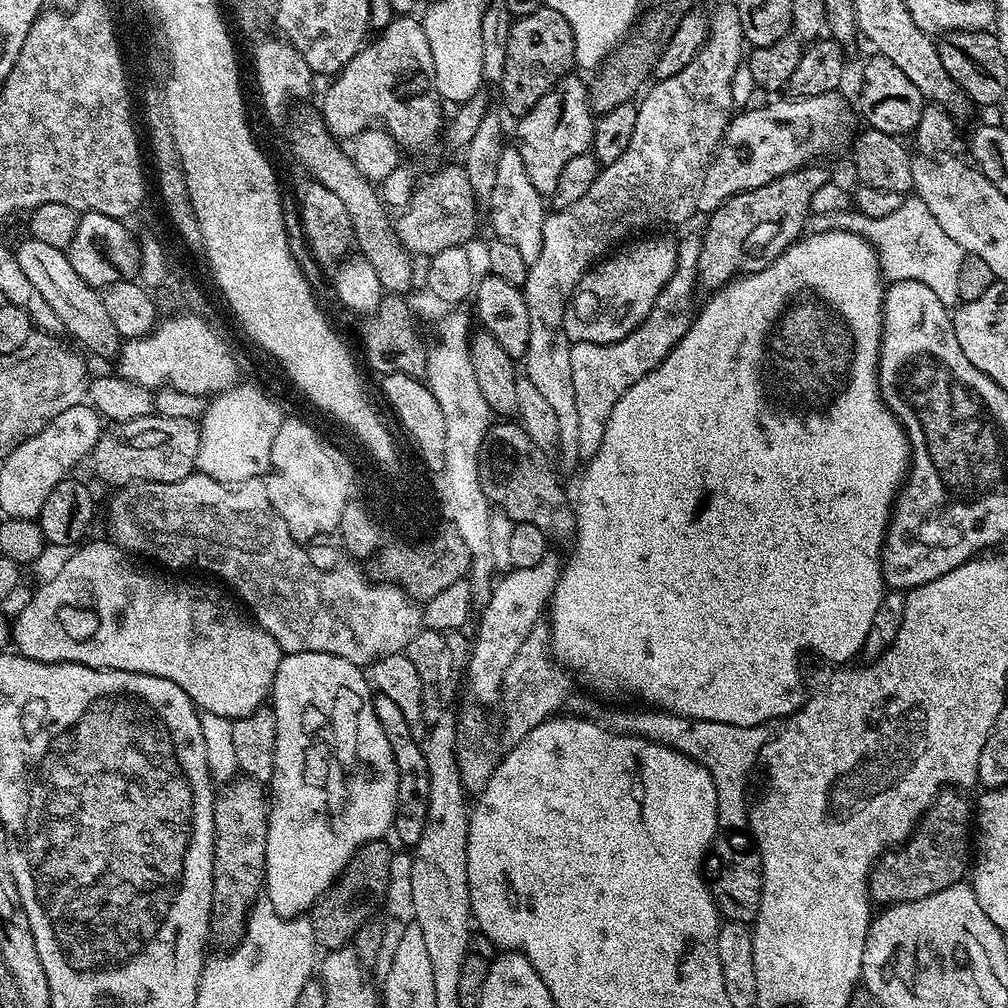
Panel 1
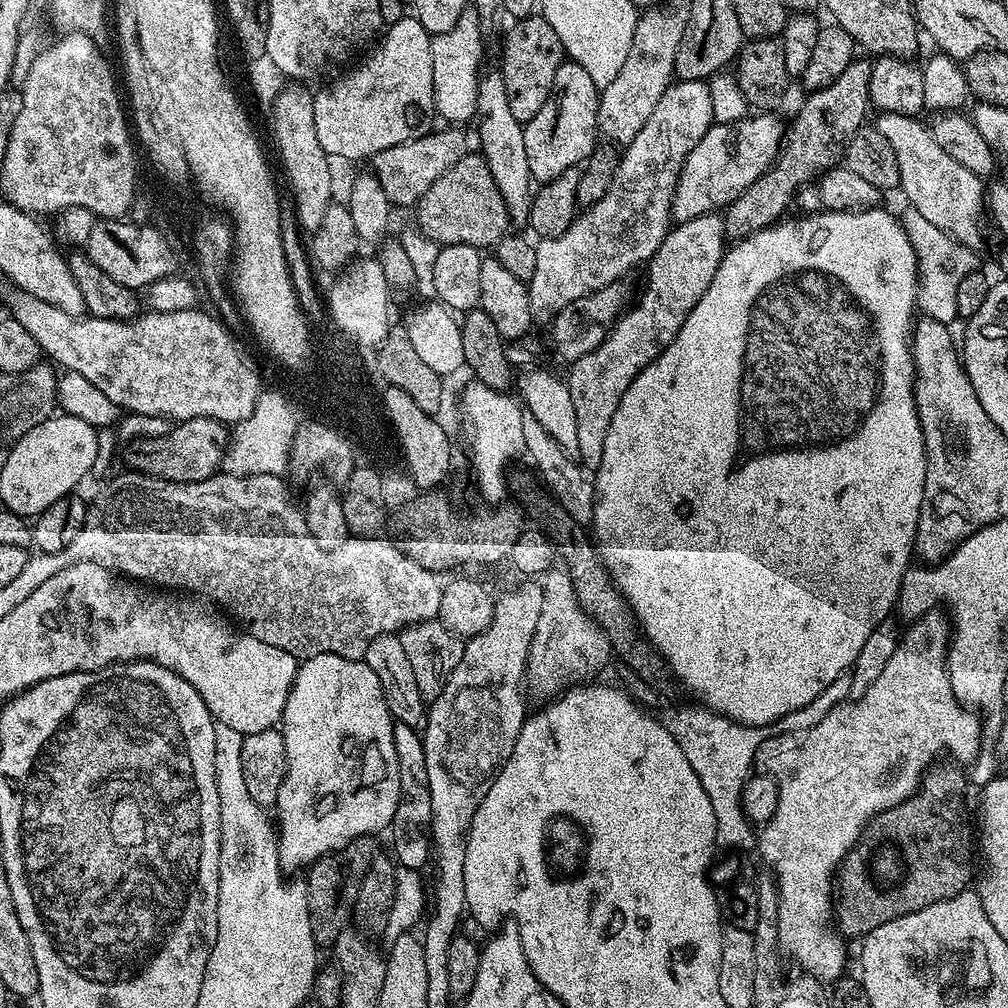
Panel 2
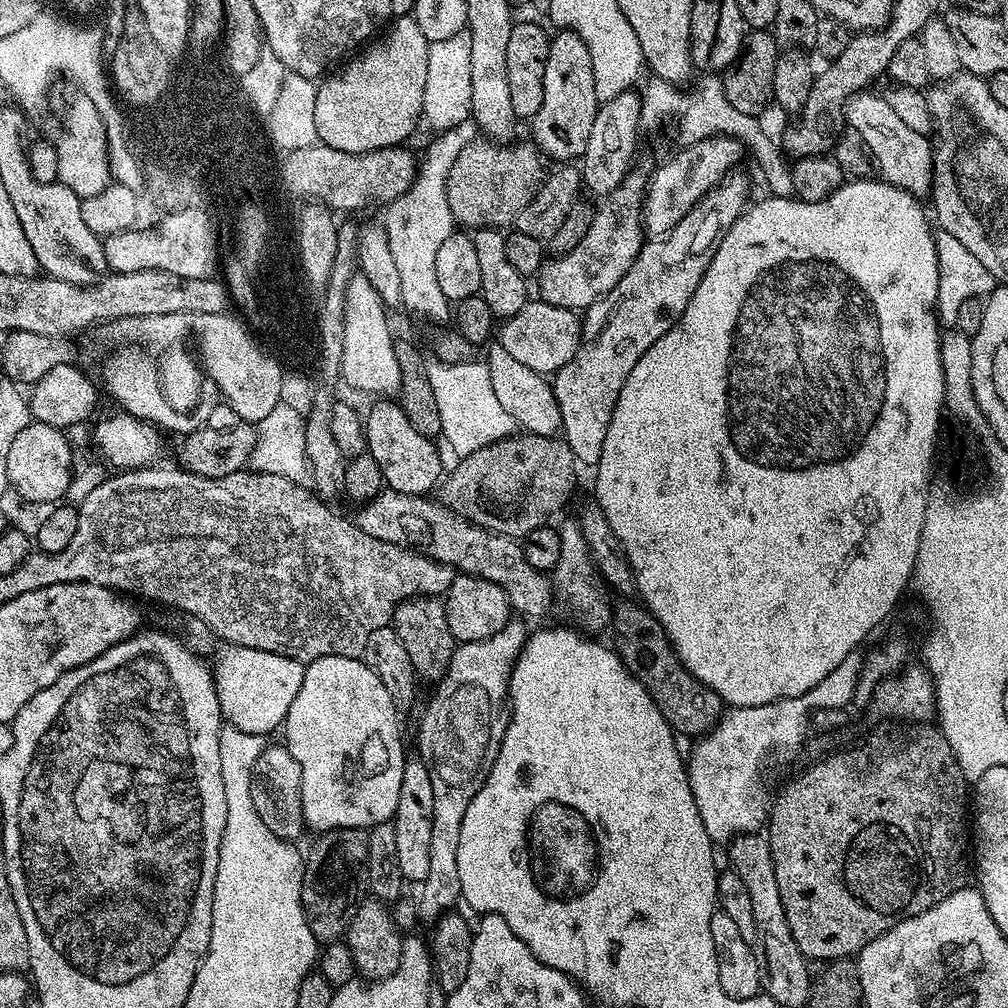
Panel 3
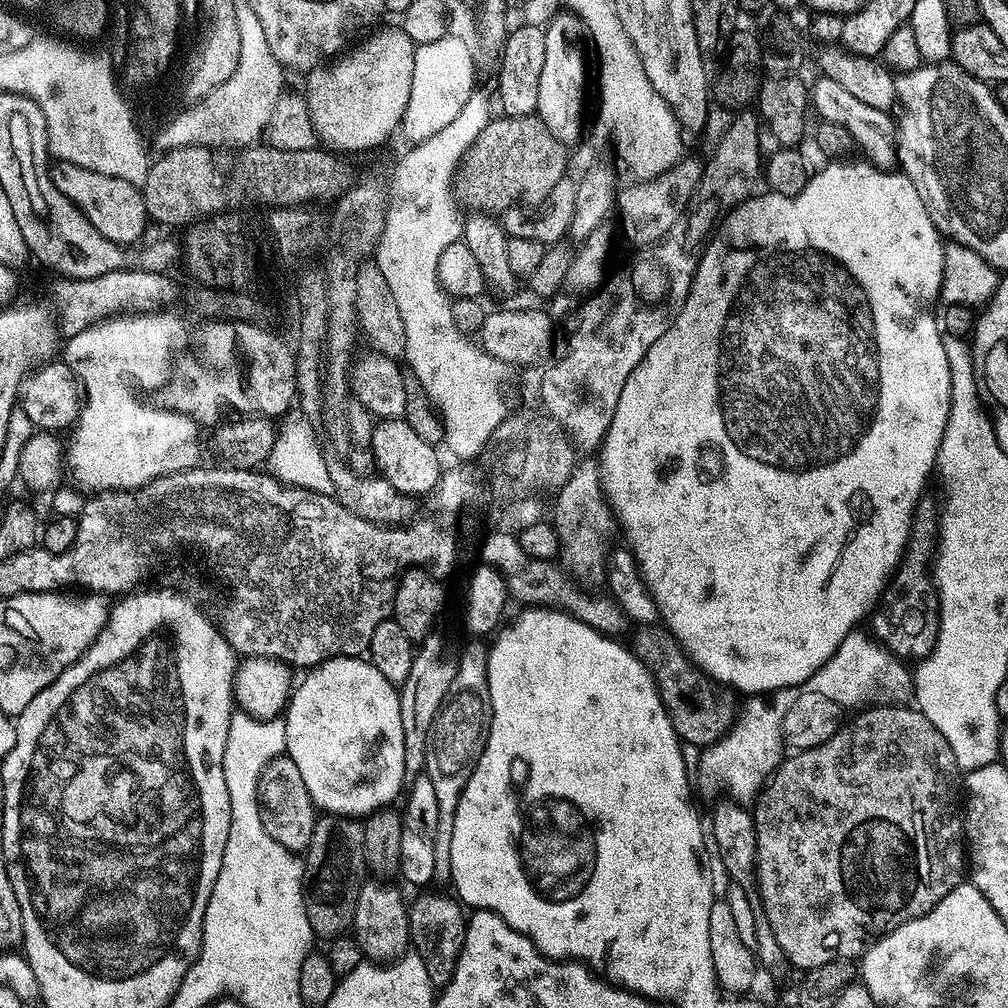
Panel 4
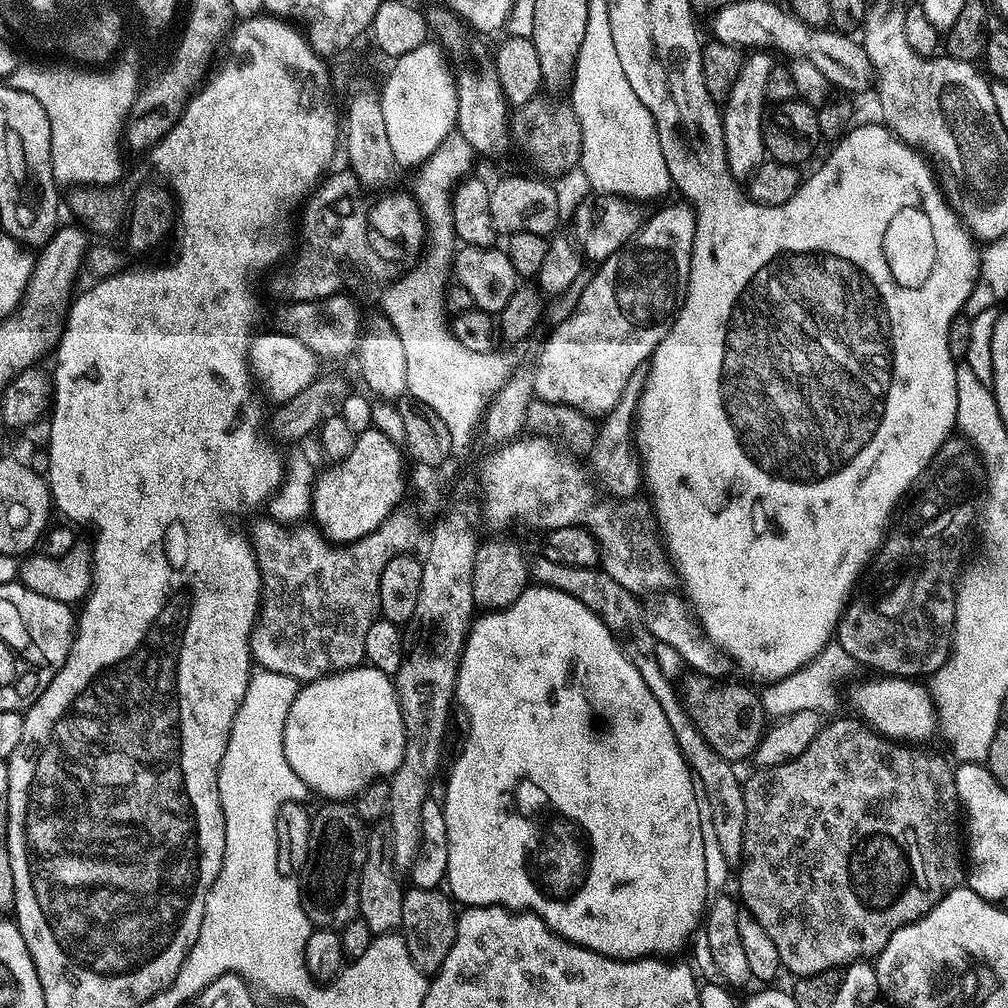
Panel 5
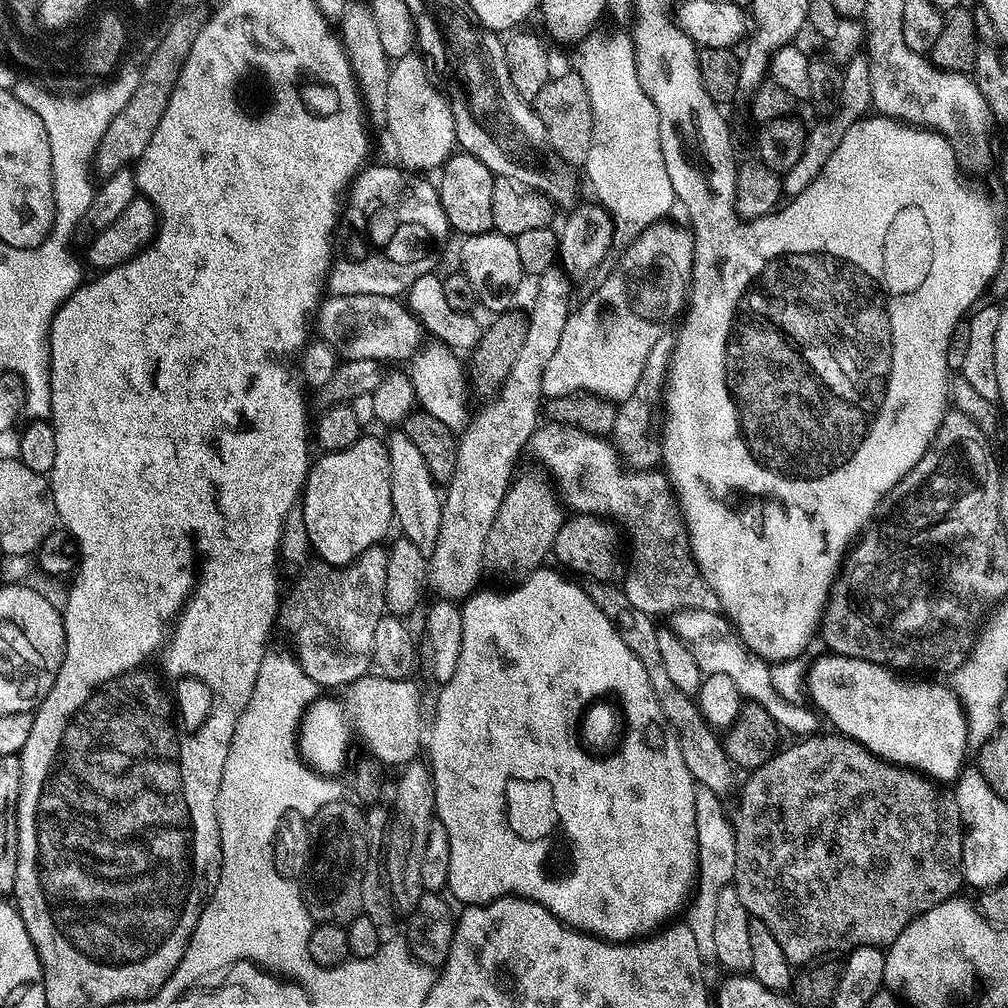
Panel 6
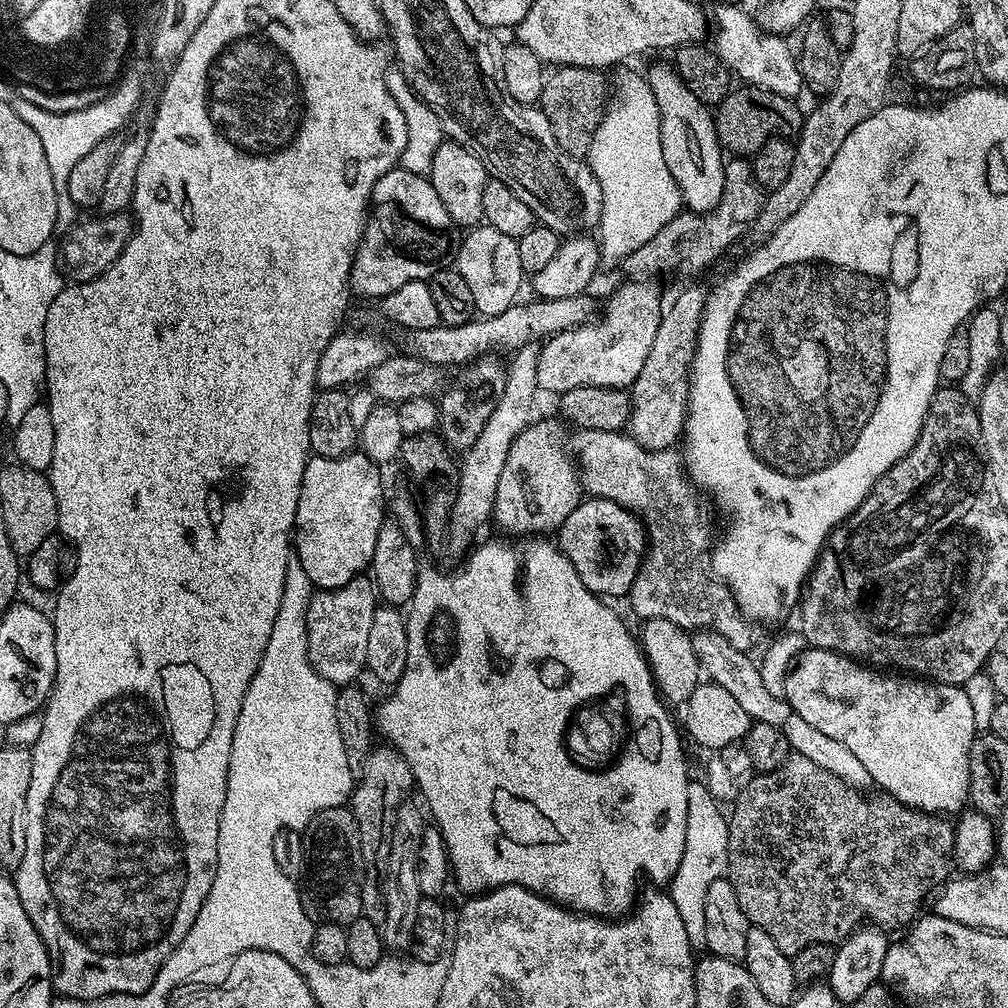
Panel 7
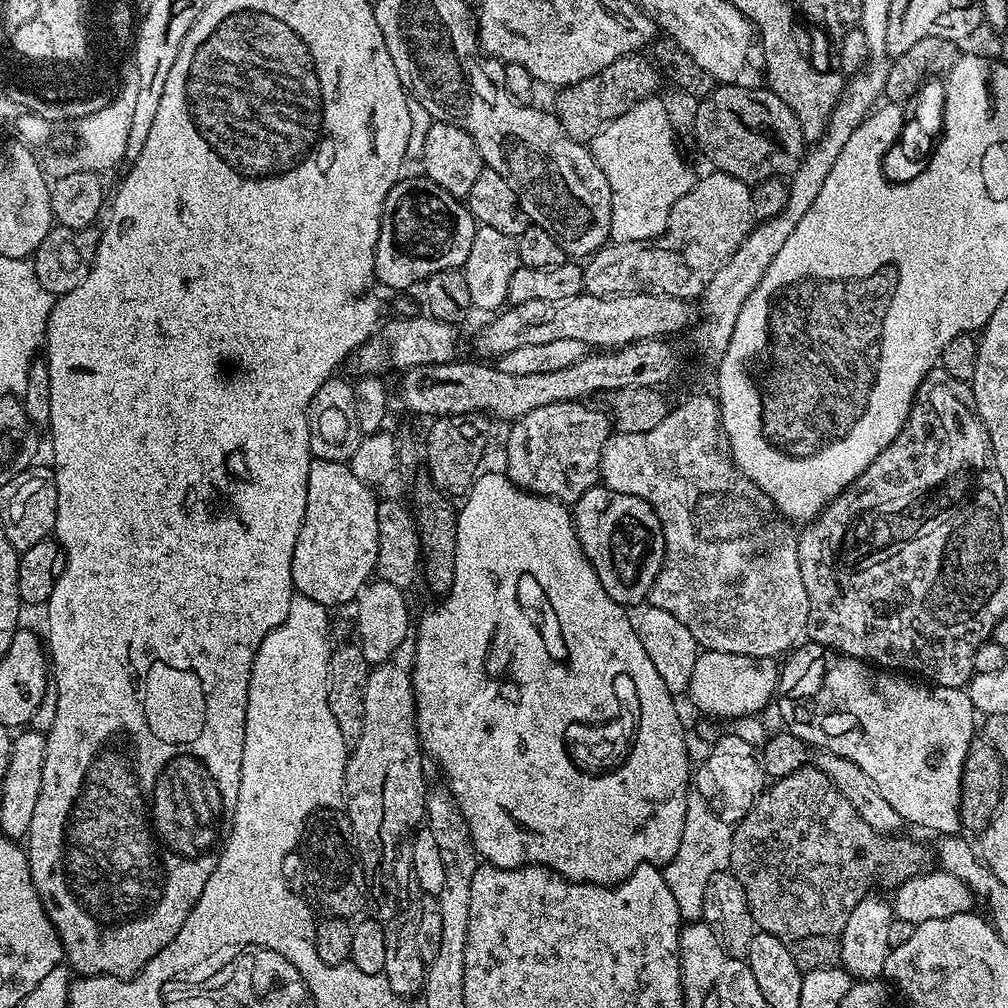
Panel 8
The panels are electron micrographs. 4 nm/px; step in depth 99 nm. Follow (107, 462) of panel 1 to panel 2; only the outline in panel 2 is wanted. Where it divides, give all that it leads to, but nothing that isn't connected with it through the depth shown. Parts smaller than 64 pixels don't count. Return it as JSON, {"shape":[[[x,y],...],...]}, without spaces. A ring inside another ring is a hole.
{"shape":[[[199,416],[181,420],[165,436],[132,440],[127,445],[127,467],[170,482],[202,482],[221,471],[229,443],[229,429],[214,418]]]}

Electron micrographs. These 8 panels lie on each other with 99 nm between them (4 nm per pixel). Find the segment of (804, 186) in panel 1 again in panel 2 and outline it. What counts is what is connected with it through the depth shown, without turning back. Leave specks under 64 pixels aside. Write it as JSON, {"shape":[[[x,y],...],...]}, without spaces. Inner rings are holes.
{"shape":[[[855,59],[838,80],[834,80],[830,86],[811,91],[806,96],[808,98],[803,102],[793,124],[790,124],[787,129],[785,141],[775,163],[762,178],[758,178],[756,182],[752,183],[733,204],[728,205],[723,213],[724,235],[729,241],[745,240],[753,232],[772,227],[787,213],[784,211],[788,207],[793,207],[798,189],[813,183],[829,169],[835,168],[841,163],[846,148],[852,138],[865,125],[864,116],[870,110],[868,100],[871,69],[872,65],[868,60]]]}

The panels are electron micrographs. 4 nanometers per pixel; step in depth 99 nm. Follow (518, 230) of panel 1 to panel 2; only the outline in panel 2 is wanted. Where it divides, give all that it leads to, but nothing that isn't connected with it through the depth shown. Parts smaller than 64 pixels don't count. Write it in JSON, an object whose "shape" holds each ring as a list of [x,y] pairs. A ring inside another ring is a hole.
{"shape":[[[498,70],[485,71],[480,77],[476,116],[480,120],[479,151],[487,160],[494,180],[498,182],[498,188],[508,207],[508,219],[513,225],[527,225],[534,195],[534,181],[530,174],[530,161],[526,159],[524,125],[518,122],[518,118],[514,118],[510,110],[510,101],[506,98],[506,82]]]}

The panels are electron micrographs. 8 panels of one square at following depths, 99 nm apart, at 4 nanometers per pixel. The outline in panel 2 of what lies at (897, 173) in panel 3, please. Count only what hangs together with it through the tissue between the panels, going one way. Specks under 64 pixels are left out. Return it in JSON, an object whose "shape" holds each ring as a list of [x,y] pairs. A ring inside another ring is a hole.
{"shape":[[[881,112],[875,118],[877,120],[874,120],[874,127],[888,140],[896,154],[898,168],[900,168],[899,189],[904,190],[904,196],[908,199],[907,203],[914,210],[918,210],[918,214],[922,214],[922,218],[926,218],[926,222],[938,226],[938,230],[950,234],[954,239],[968,245],[973,250],[979,249],[980,223],[986,220],[986,186],[982,184],[981,175],[970,171],[949,156],[936,142],[931,129],[925,123],[924,125],[921,123],[921,119],[889,112]]]}

